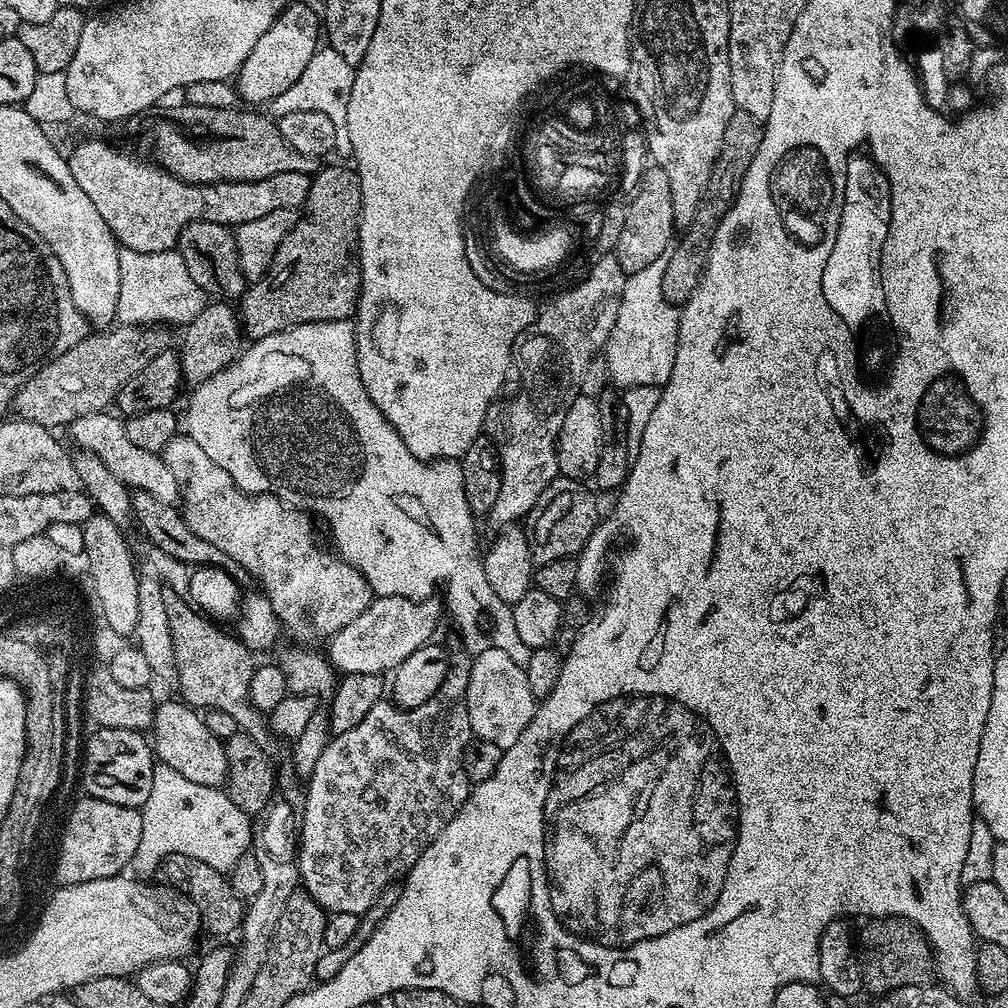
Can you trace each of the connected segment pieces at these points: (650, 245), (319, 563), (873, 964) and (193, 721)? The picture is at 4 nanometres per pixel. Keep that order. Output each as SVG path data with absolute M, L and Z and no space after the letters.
M649 163L647 167L645 172L639 173L638 183L635 185L636 193L633 194L632 201L626 204L622 234L618 237L614 251L618 258L618 266L622 266L625 275L645 269L659 255L667 253L674 240L672 232L677 231L674 222L674 202L670 198L670 181L666 170L653 163Z
M178 434L170 442L166 442L163 453L166 466L170 466L170 474L174 474L174 482L180 487L180 500L185 522L213 546L218 546L222 554L230 554L238 566L248 571L253 581L257 580L264 597L274 610L279 627L284 628L296 640L321 640L327 642L338 630L350 626L362 610L372 604L374 593L366 578L357 568L350 566L335 555L323 552L316 545L316 532L312 529L313 517L309 513L289 506L277 496L265 494L254 496L237 488L235 482L202 451L202 446L194 442L187 434Z
M898 916L872 918L865 924L868 925L858 932L858 955L863 987L868 992L883 994L902 986L929 983L934 972L934 953L932 945L915 924Z
M176 700L159 705L152 719L150 740L155 759L170 766L170 770L178 770L182 778L198 782L198 786L221 787L228 779L224 741L206 730L204 717L197 709Z

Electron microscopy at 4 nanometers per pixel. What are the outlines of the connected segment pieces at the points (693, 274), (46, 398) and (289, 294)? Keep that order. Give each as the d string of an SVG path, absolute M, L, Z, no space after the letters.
M739 110L733 112L730 122L726 122L726 130L722 133L722 146L718 146L718 158L714 158L714 166L710 170L710 178L704 187L698 210L694 210L694 222L690 222L690 226L681 235L684 237L681 240L679 237L668 252L669 261L662 277L662 294L666 302L682 306L700 285L710 254L712 235L718 230L722 218L736 197L746 170L750 170L750 162L754 162L754 154L758 154L763 133L761 121L750 118L750 114Z
M125 324L113 327L111 330L100 330L95 334L89 334L82 342L78 342L78 346L66 350L66 354L58 354L58 358L41 366L17 390L11 403L15 415L26 422L34 422L51 430L59 430L60 427L63 429L65 426L73 424L78 418L86 418L86 414L105 411L115 401L122 386L126 386L126 382L130 382L130 378L134 378L134 374L138 374L138 370L143 370L153 358L158 358L158 354L169 351L171 344L168 343L171 342L172 336L168 332L171 331L164 326Z
M332 164L321 167L320 171L312 176L310 194L306 202L302 205L302 211L297 215L296 224L282 238L282 246L274 254L272 264L268 267L268 272L261 280L251 281L244 289L244 295L238 300L238 315L242 325L242 332L245 337L249 336L249 341L255 342L266 338L270 334L285 332L287 328L293 328L299 324L313 324L314 322L326 322L327 320L347 320L355 317L356 306L360 302L360 261L358 259L358 230L360 229L360 207L362 206L362 190L360 189L360 178L351 167L343 168L340 164Z

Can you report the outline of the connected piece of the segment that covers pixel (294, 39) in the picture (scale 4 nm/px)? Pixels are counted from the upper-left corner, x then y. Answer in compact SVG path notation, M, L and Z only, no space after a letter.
M300 2L286 6L286 10L278 14L274 26L270 26L270 30L266 30L266 34L258 38L254 50L250 50L246 62L242 62L240 71L236 73L234 87L239 99L243 103L245 100L245 105L260 106L256 104L262 103L263 100L264 103L271 102L278 98L278 94L290 90L290 86L294 86L294 82L302 78L302 70L306 70L310 58L314 58L318 50L316 39L321 39L321 36L322 16L317 9L315 12L310 5Z

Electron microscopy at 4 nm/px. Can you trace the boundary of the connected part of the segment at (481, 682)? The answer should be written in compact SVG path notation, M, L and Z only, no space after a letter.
M482 650L471 657L472 669L470 670L470 682L466 690L466 715L470 718L472 735L477 740L494 742L499 748L509 748L522 738L522 730L530 726L530 718L536 713L538 698L530 690L530 682L526 682L524 665L514 662L506 650Z

